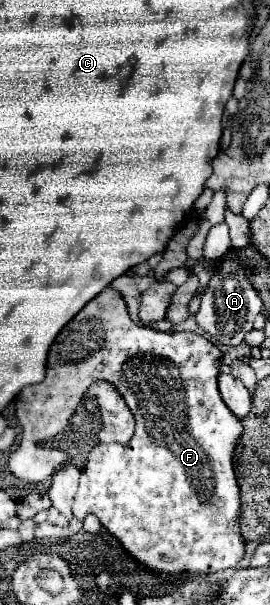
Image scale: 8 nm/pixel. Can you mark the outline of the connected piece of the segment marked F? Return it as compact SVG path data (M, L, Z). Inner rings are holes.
M106 287L58 333L58 337L56 337L54 345L50 347L50 353L48 353L48 377L38 385L24 387L16 397L16 417L18 417L18 421L24 429L24 439L30 439L34 443L44 443L44 441L52 439L67 429L74 409L78 407L78 403L82 401L82 397L86 395L86 391L92 383L96 383L98 379L106 379L120 389L130 411L134 413L136 433L126 445L104 443L104 445L98 445L94 451L90 451L88 463L86 463L86 467L82 469L82 475L80 475L80 487L78 487L78 493L74 497L72 513L80 521L88 513L94 513L100 519L100 523L124 545L124 549L138 563L142 563L144 567L158 571L158 573L166 573L166 575L178 575L182 571L198 573L198 575L214 573L214 571L222 571L226 567L236 567L242 561L242 557L246 555L246 541L240 533L240 485L238 485L236 475L234 475L234 451L236 451L236 445L238 445L244 429L242 429L242 421L226 407L226 403L222 401L222 397L218 393L220 367L222 367L222 351L218 349L218 345L214 345L212 341L208 341L206 337L202 337L198 333L176 333L176 331L174 333L162 333L162 331L156 331L156 329L150 329L150 327L138 327L128 315L128 307L126 307L124 297L114 287Z

